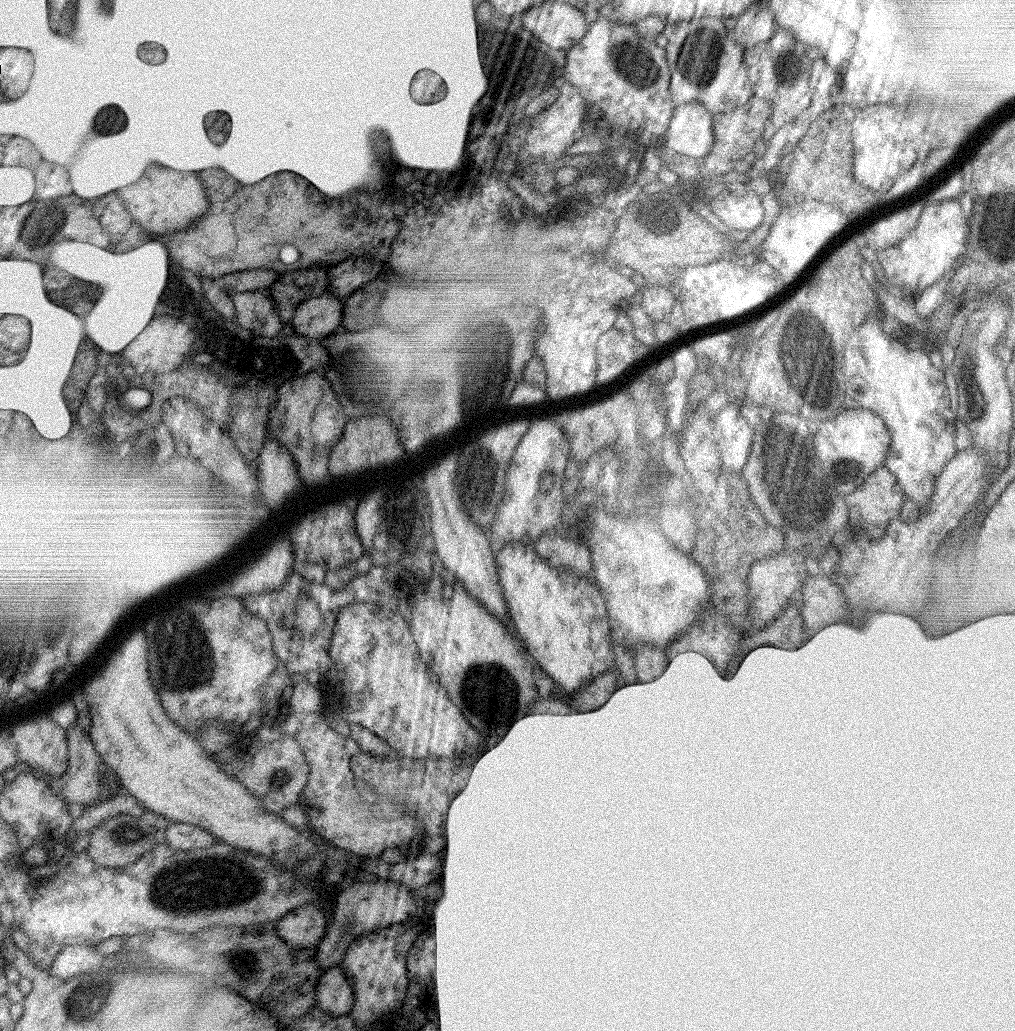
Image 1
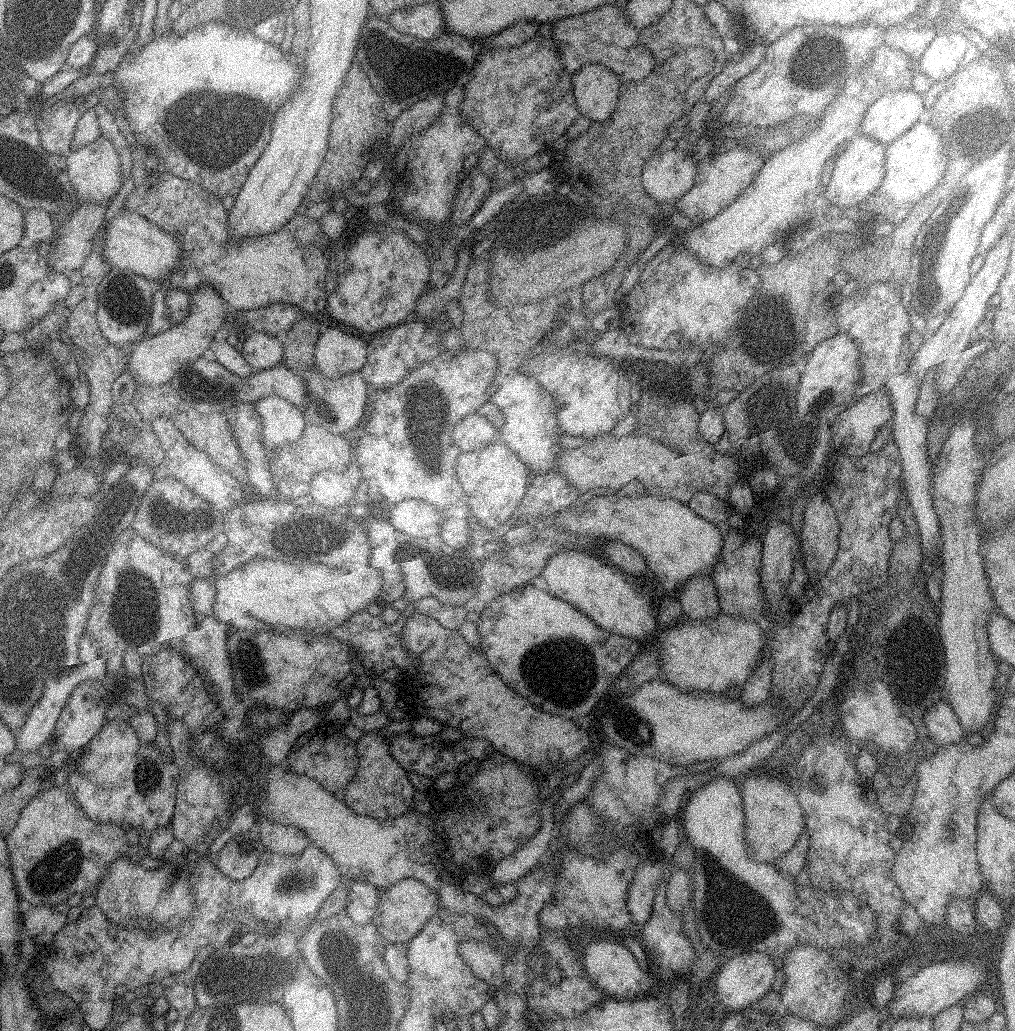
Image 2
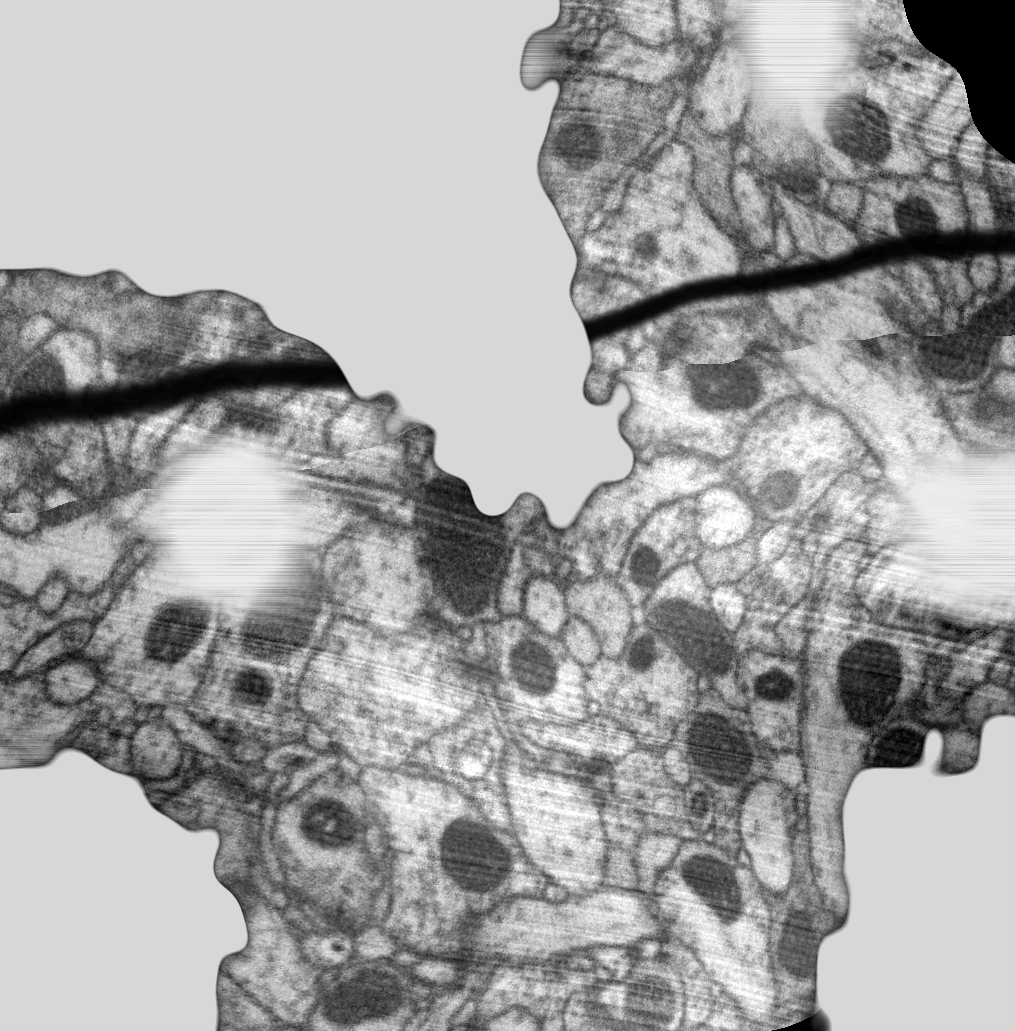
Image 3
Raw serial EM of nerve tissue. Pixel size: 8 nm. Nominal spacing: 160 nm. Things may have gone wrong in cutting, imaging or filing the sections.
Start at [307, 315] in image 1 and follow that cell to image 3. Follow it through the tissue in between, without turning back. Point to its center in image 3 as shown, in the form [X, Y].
[728, 606]

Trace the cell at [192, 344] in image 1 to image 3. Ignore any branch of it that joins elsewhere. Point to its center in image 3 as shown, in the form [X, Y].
[767, 812]

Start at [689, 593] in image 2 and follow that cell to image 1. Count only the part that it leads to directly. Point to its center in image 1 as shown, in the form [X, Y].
[653, 673]

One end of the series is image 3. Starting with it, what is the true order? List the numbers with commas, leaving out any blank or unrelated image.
3, 1, 2

